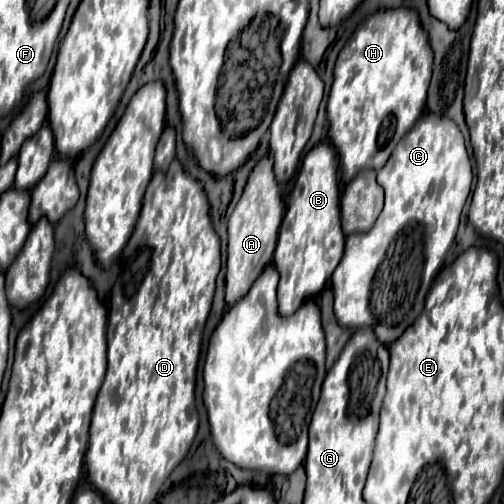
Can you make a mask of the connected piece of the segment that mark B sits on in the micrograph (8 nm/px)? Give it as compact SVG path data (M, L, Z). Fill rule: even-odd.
M321 141L303 157L279 231L273 265L281 275L277 287L281 315L295 313L303 301L323 291L343 257L343 245L345 235L339 221L339 163L333 147Z

